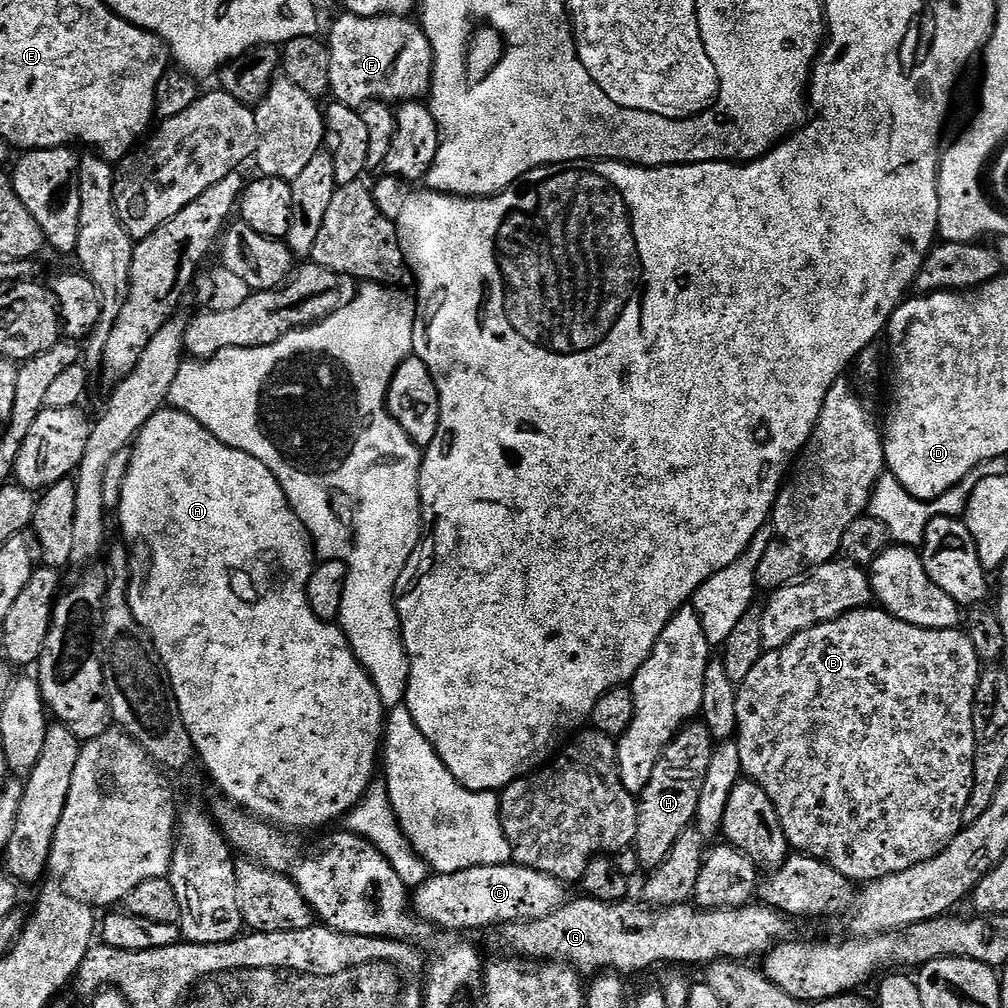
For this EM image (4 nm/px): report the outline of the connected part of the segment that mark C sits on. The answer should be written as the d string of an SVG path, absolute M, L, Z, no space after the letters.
M509 862L429 875L414 889L410 904L425 925L433 924L448 932L472 932L475 928L488 928L491 924L503 926L546 918L566 903L564 888L563 880Z

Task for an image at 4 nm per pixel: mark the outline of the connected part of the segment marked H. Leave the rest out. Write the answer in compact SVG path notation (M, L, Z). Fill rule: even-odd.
M703 722L685 724L662 750L660 760L650 774L650 782L646 782L644 789L638 793L634 847L641 869L658 867L666 854L670 854L680 833L695 821L702 782L713 751L713 733Z

